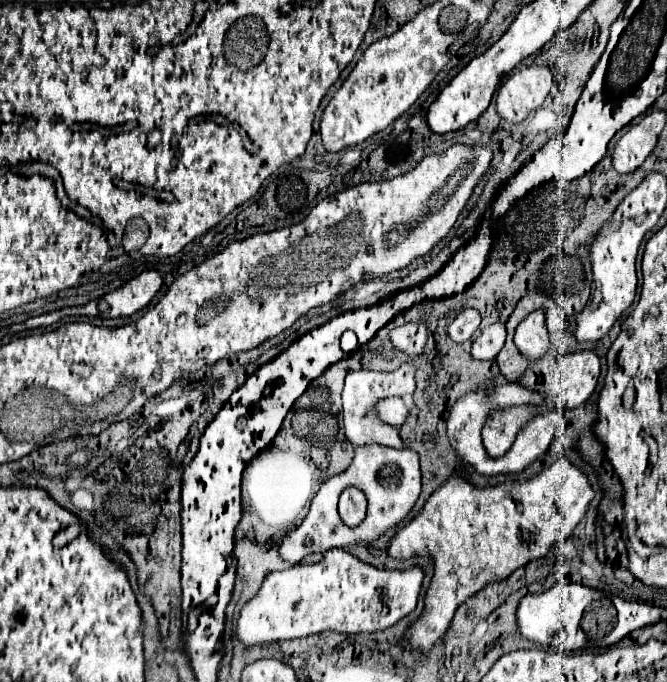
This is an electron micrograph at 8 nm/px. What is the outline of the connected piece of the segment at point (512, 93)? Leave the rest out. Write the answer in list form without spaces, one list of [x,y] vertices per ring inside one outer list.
[[[526,66],[510,74],[500,86],[500,110],[510,114],[512,122],[522,122],[530,112],[542,106],[552,88],[552,72],[548,66]]]

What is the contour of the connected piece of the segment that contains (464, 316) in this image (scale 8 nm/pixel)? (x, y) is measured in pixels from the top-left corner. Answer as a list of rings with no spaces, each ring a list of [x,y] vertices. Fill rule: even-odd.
[[[464,308],[450,324],[448,336],[460,344],[470,340],[472,334],[478,330],[478,326],[480,326],[480,314],[474,308]]]

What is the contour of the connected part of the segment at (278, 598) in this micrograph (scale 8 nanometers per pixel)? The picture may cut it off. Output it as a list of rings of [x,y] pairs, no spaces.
[[[332,548],[318,564],[296,564],[264,578],[260,590],[242,606],[234,636],[246,646],[258,646],[266,640],[290,640],[318,634],[324,630],[358,634],[378,632],[416,608],[422,586],[422,570],[380,570],[360,562],[342,548]]]

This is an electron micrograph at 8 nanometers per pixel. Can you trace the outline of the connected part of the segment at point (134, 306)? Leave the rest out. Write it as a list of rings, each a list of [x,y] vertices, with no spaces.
[[[144,270],[140,276],[132,278],[118,290],[104,296],[104,300],[110,304],[108,314],[110,318],[130,316],[136,310],[148,306],[148,302],[156,296],[156,292],[162,288],[162,274],[158,270]]]

